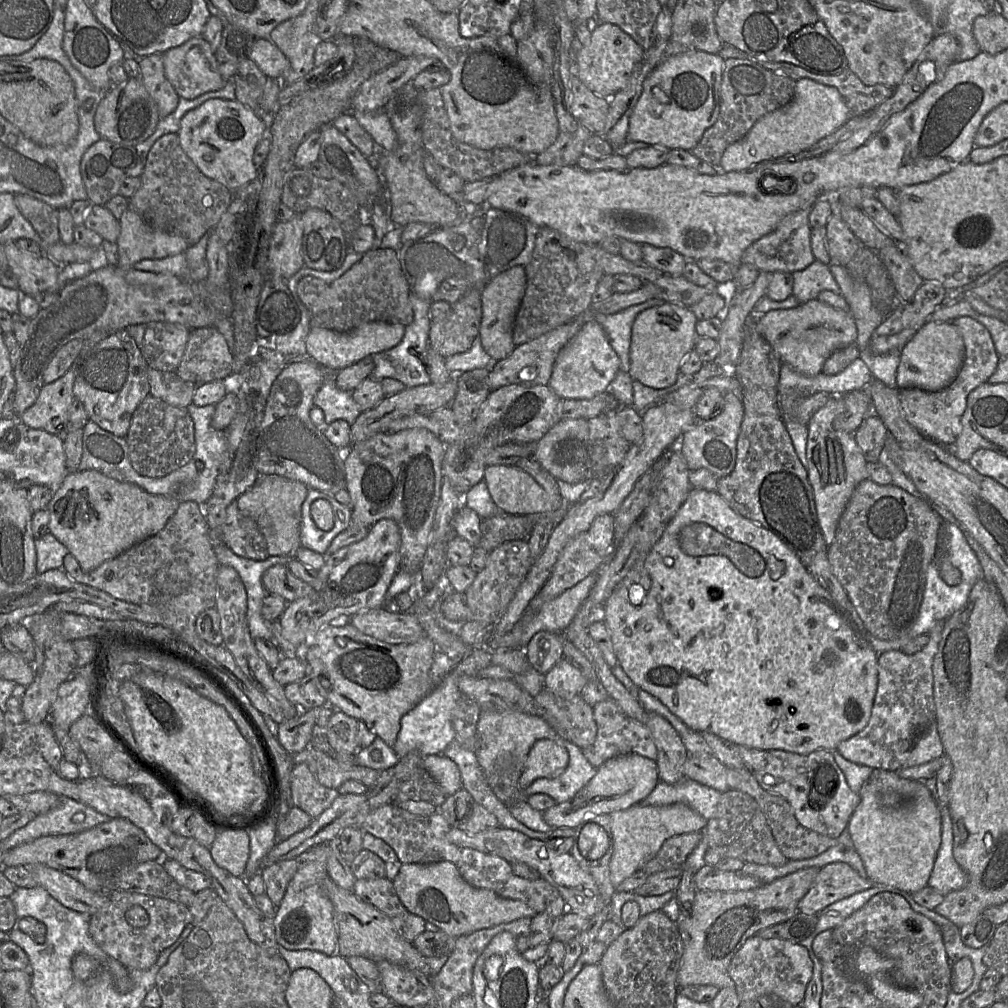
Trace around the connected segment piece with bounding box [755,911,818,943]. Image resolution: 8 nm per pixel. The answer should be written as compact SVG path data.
M798 911L789 920L760 930L757 934L762 938L779 938L799 943L806 939L815 929L817 914Z

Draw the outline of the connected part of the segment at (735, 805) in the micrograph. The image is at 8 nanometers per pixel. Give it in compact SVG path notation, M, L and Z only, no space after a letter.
M730 789L721 794L716 817L707 820L702 832L708 839L709 849L716 851L722 858L738 858L744 862L777 867L788 861L777 846L758 803L739 790Z

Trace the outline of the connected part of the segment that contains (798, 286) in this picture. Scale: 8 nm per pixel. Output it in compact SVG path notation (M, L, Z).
M817 259L805 269L793 272L792 276L792 296L796 297L800 304L817 299L822 290L841 294L829 265Z

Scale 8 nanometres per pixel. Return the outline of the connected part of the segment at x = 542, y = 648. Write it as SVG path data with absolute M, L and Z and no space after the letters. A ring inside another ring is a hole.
M540 631L526 646L529 662L542 674L547 673L563 659L565 635L563 632Z

